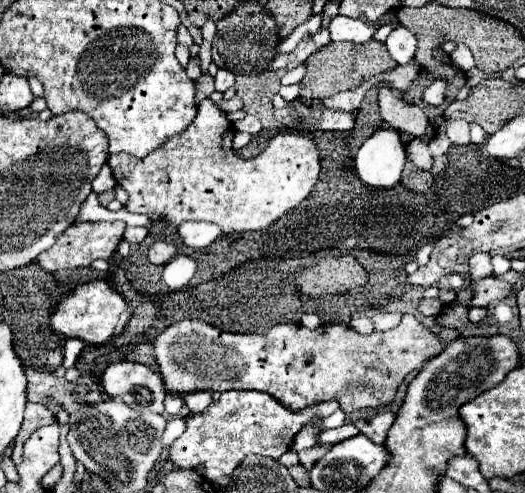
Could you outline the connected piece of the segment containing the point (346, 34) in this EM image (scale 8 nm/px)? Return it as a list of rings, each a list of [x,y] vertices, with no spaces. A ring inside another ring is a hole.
[[[334,16],[334,20],[330,20],[330,36],[332,40],[348,40],[348,42],[356,42],[356,44],[364,44],[368,42],[376,28],[368,26],[366,22],[358,20],[358,18],[348,18],[348,16]]]

